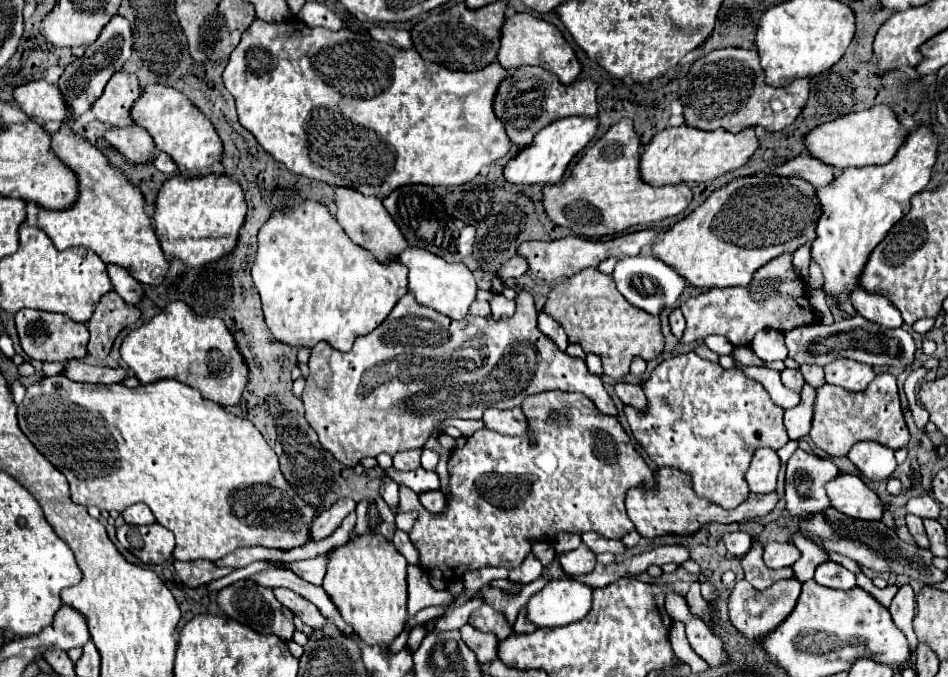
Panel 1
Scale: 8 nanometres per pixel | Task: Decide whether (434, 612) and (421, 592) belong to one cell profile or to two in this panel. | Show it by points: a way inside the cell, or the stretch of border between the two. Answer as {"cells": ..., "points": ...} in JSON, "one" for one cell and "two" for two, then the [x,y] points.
{"cells":"two","points":[[408,618],[414,617],[420,610],[430,606],[448,606]]}

